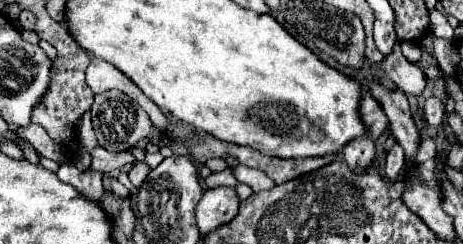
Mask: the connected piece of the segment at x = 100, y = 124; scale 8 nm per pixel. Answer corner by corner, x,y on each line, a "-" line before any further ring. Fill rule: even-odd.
108,90
108,92
94,96
90,118
92,118
98,146
106,148
108,152
130,150
140,140
144,140
152,130
152,122
148,118
148,114
138,104
134,104
128,96
124,96
122,92
116,92
116,90

